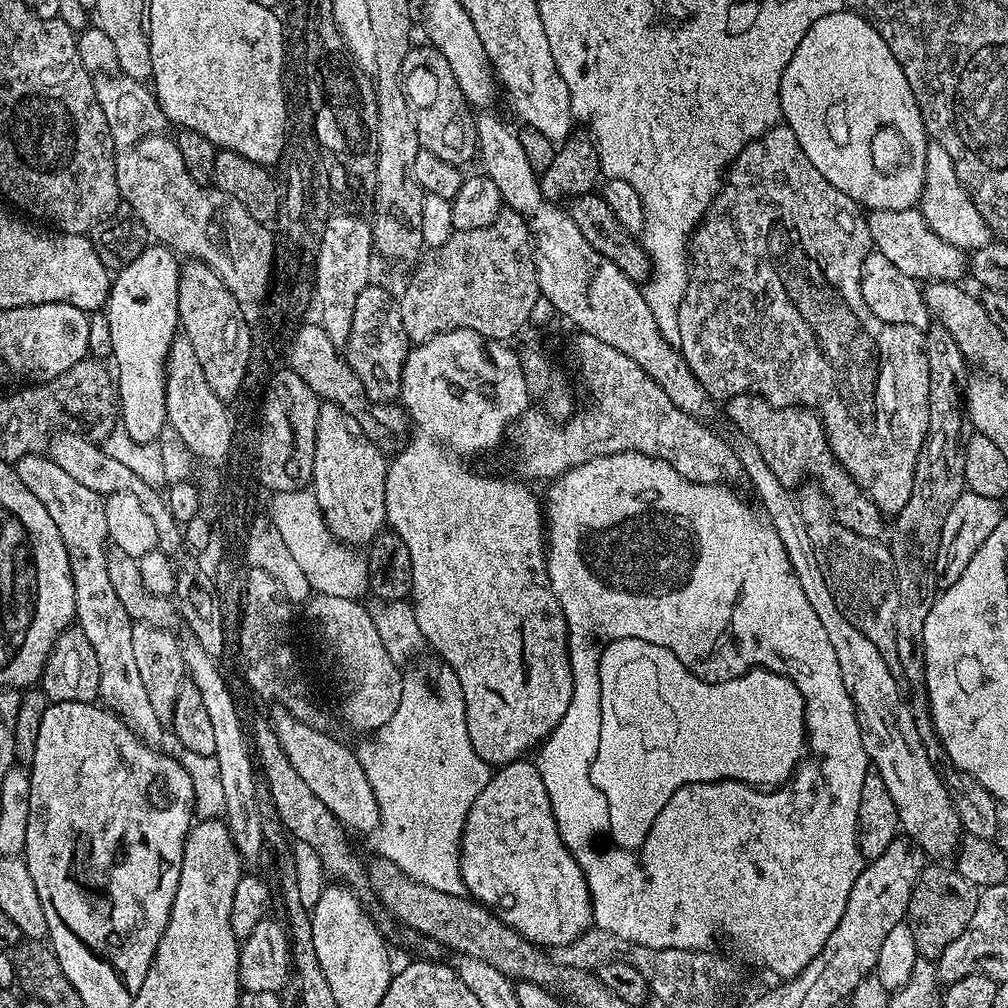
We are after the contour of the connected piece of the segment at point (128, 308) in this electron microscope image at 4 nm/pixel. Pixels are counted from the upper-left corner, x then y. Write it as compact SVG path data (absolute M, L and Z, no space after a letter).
M156 242L151 246L144 248L142 254L138 254L138 258L134 258L134 262L130 262L122 269L115 273L114 279L111 281L108 290L108 303L106 305L106 315L110 322L110 342L112 343L111 359L116 360L116 368L114 364L114 387L118 393L118 418L122 424L123 431L128 433L130 439L139 444L152 444L160 436L160 431L165 431L168 415L166 414L166 390L164 389L164 360L168 356L168 351L172 345L172 339L177 336L180 328L180 315L178 314L178 278L180 277L181 261L178 259L177 253L172 249L164 247L163 244Z

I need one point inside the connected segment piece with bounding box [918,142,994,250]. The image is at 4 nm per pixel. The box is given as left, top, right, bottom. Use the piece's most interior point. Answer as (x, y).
(946, 206)

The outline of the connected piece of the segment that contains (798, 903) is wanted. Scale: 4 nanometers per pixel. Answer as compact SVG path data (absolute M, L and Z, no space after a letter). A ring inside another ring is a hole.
M623 452L613 456L603 456L594 458L582 466L574 466L565 476L557 476L555 480L547 485L548 500L543 501L542 507L546 517L546 559L548 561L548 577L550 587L558 598L562 606L562 614L568 623L568 661L572 667L572 701L558 726L548 735L548 739L539 745L540 760L538 767L542 774L542 782L546 782L546 794L550 794L550 806L554 810L554 822L558 822L560 837L565 846L570 850L570 854L578 862L578 866L584 871L584 877L588 883L588 889L592 895L592 918L595 927L606 930L610 934L618 934L618 938L626 938L626 942L634 942L638 946L650 946L658 950L704 950L715 936L725 936L728 940L733 940L738 947L744 948L748 956L753 956L760 964L765 964L776 978L791 978L798 975L808 963L816 957L826 946L826 938L834 934L834 926L842 918L842 910L846 910L846 898L850 898L850 890L858 878L858 874L865 866L864 855L860 852L860 847L856 841L856 827L858 826L858 802L862 802L862 782L866 782L866 774L870 771L866 746L862 746L862 734L858 726L856 717L856 707L846 690L846 682L842 682L842 670L838 670L838 654L834 654L834 649L830 647L830 638L823 628L822 622L818 619L818 614L814 614L814 606L810 606L806 594L802 594L802 586L790 566L790 558L782 546L782 538L778 538L776 529L771 524L765 522L758 515L757 509L747 504L736 492L731 492L728 486L694 486L689 480L680 477L671 466L661 460L656 460L652 456L647 456L641 452ZM744 664L772 664L772 668L780 668L780 672L788 672L787 683L793 688L804 688L804 696L808 696L811 704L809 727L812 730L813 759L800 776L796 776L796 784L788 788L788 792L776 792L776 796L756 796L756 792L744 792L744 784L733 784L728 782L728 792L692 792L692 788L685 788L682 792L672 792L672 776L668 772L660 772L664 768L664 760L660 760L660 752L664 748L652 748L652 740L660 740L660 736L652 736L652 732L660 732L660 692L664 692L664 684L668 684L668 676L676 676L676 684L684 684L680 676L688 676L688 672L696 672L696 676L701 676L707 680L724 680L725 677L732 676L732 672L740 672Z

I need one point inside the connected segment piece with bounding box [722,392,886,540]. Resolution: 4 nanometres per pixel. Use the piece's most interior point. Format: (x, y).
(792, 441)

